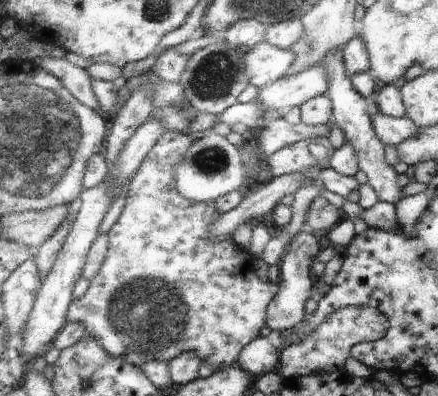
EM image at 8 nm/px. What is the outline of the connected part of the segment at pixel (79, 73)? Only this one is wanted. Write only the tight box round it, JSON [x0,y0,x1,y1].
[35,54,100,110]

